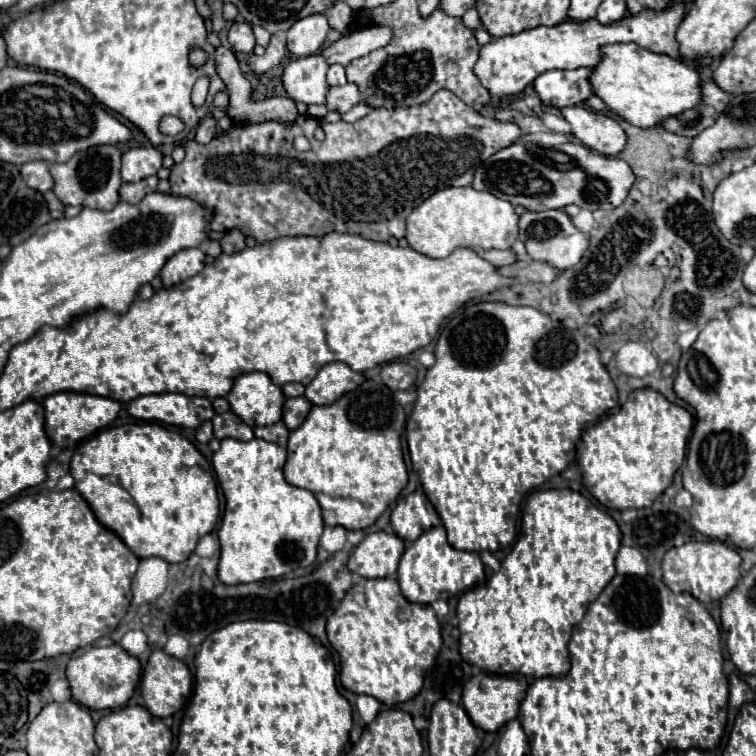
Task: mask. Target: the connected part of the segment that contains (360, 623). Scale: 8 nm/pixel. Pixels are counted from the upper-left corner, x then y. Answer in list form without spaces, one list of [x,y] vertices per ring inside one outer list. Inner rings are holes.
[[[375,578],[361,580],[345,594],[341,608],[337,608],[327,620],[327,638],[329,644],[339,652],[339,680],[343,688],[355,694],[373,696],[385,706],[395,706],[415,698],[421,692],[423,676],[427,668],[435,662],[441,648],[441,626],[429,604],[411,604],[403,598],[395,578]]]

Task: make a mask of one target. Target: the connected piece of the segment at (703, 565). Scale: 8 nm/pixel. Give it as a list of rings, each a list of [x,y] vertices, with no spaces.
[[[709,540],[709,542],[687,542],[679,548],[671,548],[663,556],[663,582],[667,588],[671,588],[675,594],[689,592],[699,602],[709,604],[721,600],[727,592],[735,588],[735,584],[741,578],[741,556],[737,550],[729,548],[721,540]]]

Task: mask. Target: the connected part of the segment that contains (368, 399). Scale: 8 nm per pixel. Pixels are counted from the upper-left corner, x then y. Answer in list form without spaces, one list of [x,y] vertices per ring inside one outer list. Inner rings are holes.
[[[365,380],[357,390],[341,396],[329,406],[313,406],[305,422],[289,434],[285,480],[291,486],[313,492],[321,506],[325,526],[365,530],[391,506],[407,486],[407,466],[401,452],[401,432],[395,428],[395,400],[385,384]]]

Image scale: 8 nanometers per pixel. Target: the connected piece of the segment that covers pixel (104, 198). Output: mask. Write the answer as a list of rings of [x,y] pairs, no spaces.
[[[93,146],[85,152],[77,152],[69,162],[51,164],[55,178],[55,196],[69,206],[87,206],[97,210],[111,210],[119,202],[121,186],[121,152],[115,146]]]

